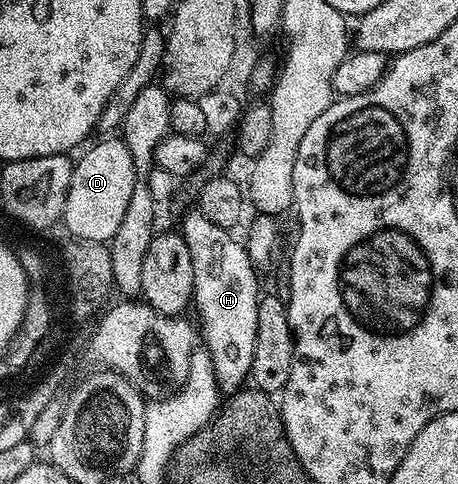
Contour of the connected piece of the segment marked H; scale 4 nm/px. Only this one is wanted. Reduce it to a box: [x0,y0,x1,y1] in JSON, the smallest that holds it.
[180,209,260,395]

